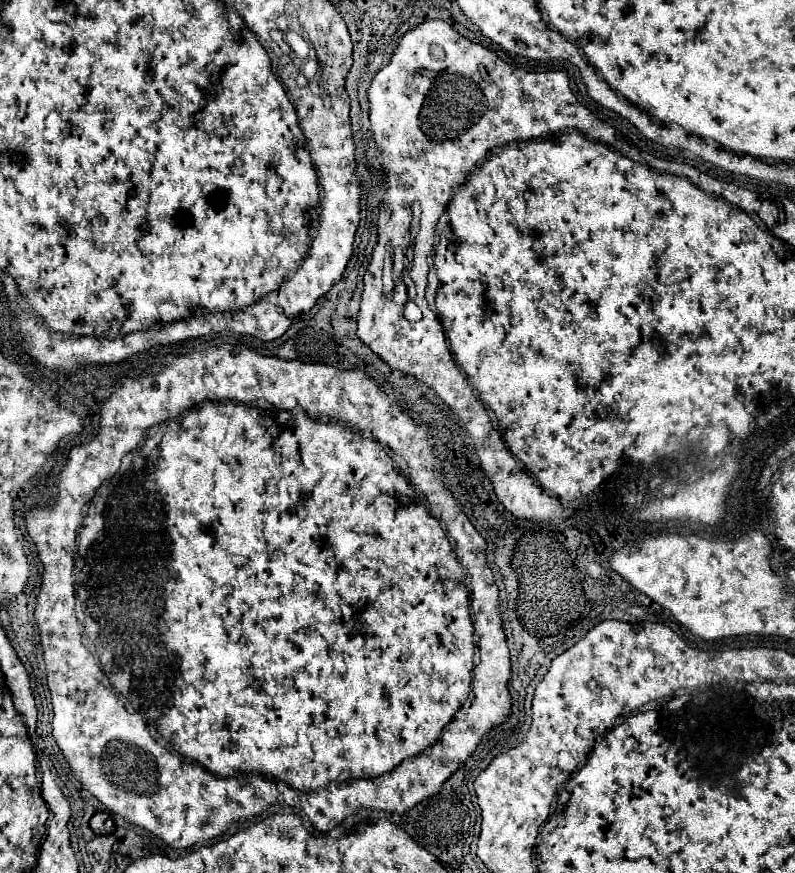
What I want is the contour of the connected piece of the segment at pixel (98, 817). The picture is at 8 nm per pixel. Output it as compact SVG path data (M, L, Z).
M100 811L90 819L90 827L96 835L110 835L114 831L114 819L110 813Z

